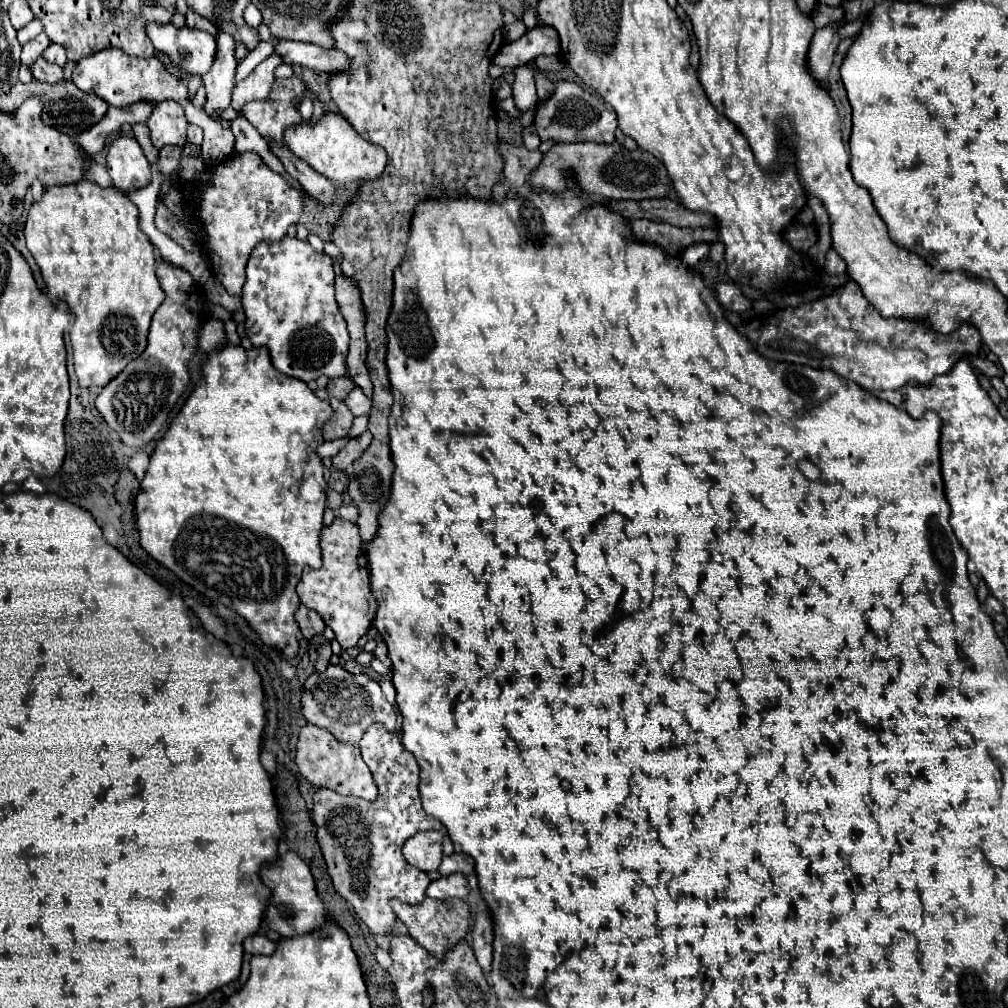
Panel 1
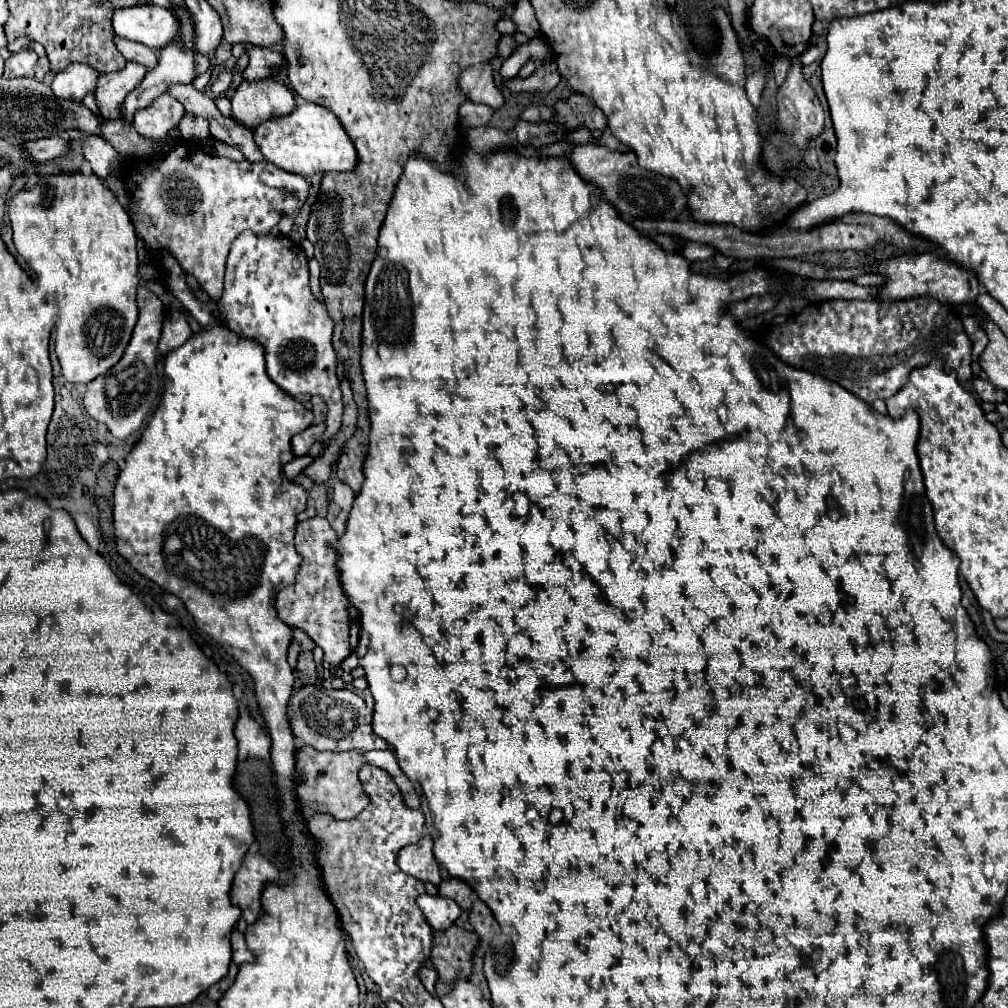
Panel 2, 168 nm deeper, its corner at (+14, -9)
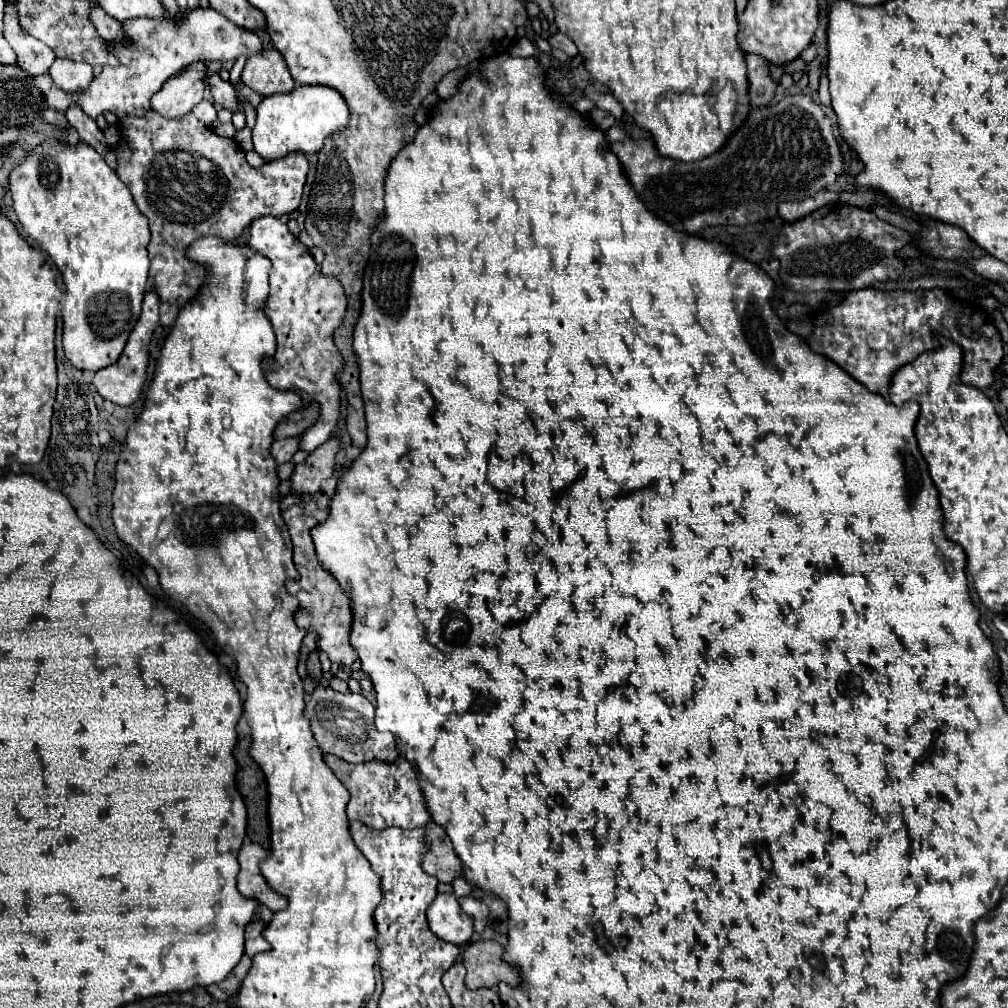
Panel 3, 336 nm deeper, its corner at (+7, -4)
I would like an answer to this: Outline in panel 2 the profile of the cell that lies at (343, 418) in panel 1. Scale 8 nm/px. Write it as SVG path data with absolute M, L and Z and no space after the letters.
M322 422L322 424L314 424L314 426L310 426L310 428L302 430L302 432L298 432L298 434L292 438L294 454L296 454L296 456L308 454L310 446L320 438L320 434L324 432L324 428L326 428L326 426L324 426L324 422Z

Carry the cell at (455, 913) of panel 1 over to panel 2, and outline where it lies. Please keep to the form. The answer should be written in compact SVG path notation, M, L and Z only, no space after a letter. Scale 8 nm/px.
M460 926L432 932L432 954L430 964L438 972L436 992L450 992L450 984L456 976L468 978L472 972L472 954L478 946L478 936Z

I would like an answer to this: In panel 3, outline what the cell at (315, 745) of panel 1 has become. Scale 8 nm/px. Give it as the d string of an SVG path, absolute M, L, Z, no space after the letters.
M325 755L325 763L351 793L351 801L347 805L347 817L351 821L361 821L373 829L387 829L387 827L415 829L423 827L431 819L423 799L423 791L419 787L417 773L407 759L399 757L395 763L369 761L353 765L345 763L343 759L337 759L335 755Z

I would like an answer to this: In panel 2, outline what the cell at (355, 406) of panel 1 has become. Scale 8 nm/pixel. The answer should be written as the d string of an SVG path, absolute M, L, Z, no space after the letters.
M242 232L234 240L226 264L224 294L218 302L222 324L240 338L256 340L266 352L266 372L270 380L292 396L318 394L328 404L326 432L320 442L328 442L342 426L342 392L338 388L336 352L332 348L334 322L326 306L310 292L308 258L300 244L284 234L256 236Z

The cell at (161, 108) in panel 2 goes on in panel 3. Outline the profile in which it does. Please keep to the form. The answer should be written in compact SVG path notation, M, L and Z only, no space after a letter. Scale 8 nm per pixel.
M195 61L193 65L187 65L179 75L169 77L163 89L153 95L151 107L165 119L181 119L205 95L205 67L205 63Z

